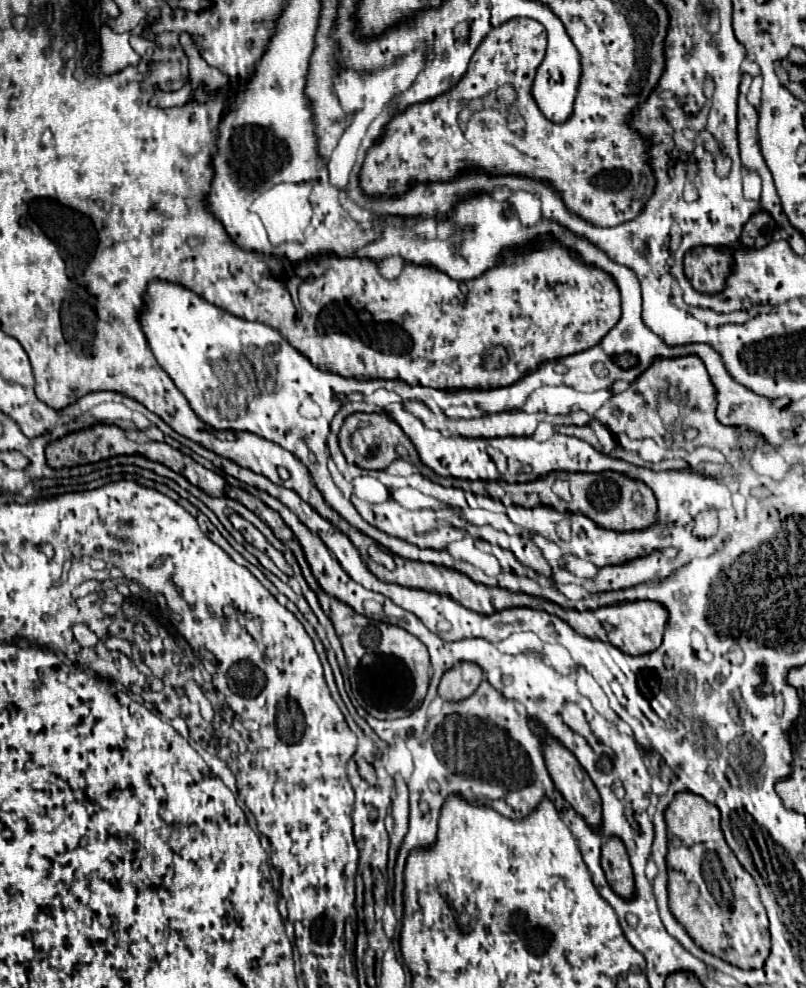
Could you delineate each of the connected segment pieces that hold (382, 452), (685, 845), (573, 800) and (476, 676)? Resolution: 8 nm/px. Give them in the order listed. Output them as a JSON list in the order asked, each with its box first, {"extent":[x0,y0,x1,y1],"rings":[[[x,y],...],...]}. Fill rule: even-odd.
[{"extent":[338,413,462,487],"rings":[[[354,413],[354,415],[350,415],[350,417],[344,421],[344,425],[342,425],[340,433],[338,433],[338,441],[340,441],[340,449],[342,449],[346,461],[358,465],[358,467],[362,467],[362,469],[384,471],[392,461],[396,461],[396,459],[406,459],[406,461],[410,461],[412,465],[416,465],[424,477],[430,477],[430,481],[440,483],[440,485],[444,485],[444,487],[462,487],[462,485],[460,485],[462,481],[438,477],[434,471],[430,471],[426,465],[422,465],[422,461],[420,461],[420,457],[418,457],[414,445],[410,443],[410,439],[408,439],[408,437],[404,435],[404,431],[402,431],[392,419],[388,419],[386,415],[376,415],[376,413],[372,413],[372,415],[368,415],[368,413]]]},{"extent":[666,793,770,969],"rings":[[[678,793],[666,809],[668,825],[668,877],[670,877],[670,911],[676,921],[686,929],[694,943],[710,955],[740,967],[740,969],[762,969],[770,955],[770,933],[768,917],[758,895],[758,887],[750,873],[738,863],[730,847],[726,845],[720,831],[720,813],[714,805],[692,793]],[[708,851],[714,851],[726,871],[730,887],[734,889],[734,909],[718,909],[714,897],[710,897],[702,879],[702,859]]]},{"extent":[544,739,602,829],"rings":[[[544,739],[544,759],[548,773],[562,797],[592,829],[598,829],[598,825],[602,823],[602,803],[596,787],[590,783],[588,777],[584,779],[584,783],[578,781],[576,775],[586,773],[582,771],[576,757],[558,741]]]},{"extent":[438,665,484,701],"rings":[[[454,665],[454,669],[444,673],[438,695],[444,701],[464,701],[478,689],[482,679],[484,673],[478,665]]]}]

